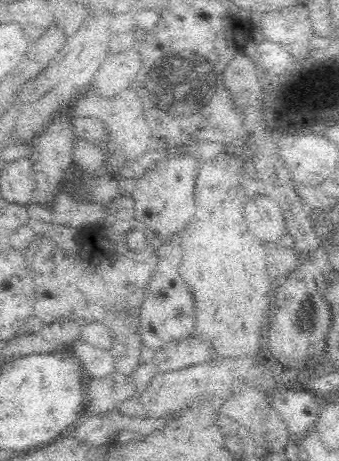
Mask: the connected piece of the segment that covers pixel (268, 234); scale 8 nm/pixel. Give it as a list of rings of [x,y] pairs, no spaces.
[[[258,198],[252,202],[252,206],[246,205],[243,205],[242,214],[248,224],[248,230],[262,240],[276,243],[276,240],[286,232],[284,216],[276,210],[276,206],[272,206],[268,198]]]

